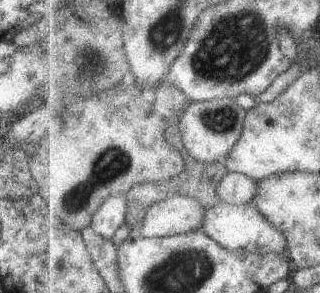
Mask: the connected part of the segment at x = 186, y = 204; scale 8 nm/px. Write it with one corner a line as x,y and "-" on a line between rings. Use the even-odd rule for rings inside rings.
170,197
149,210
139,235
164,238
192,233
196,229
204,230
207,209
198,199
192,197

